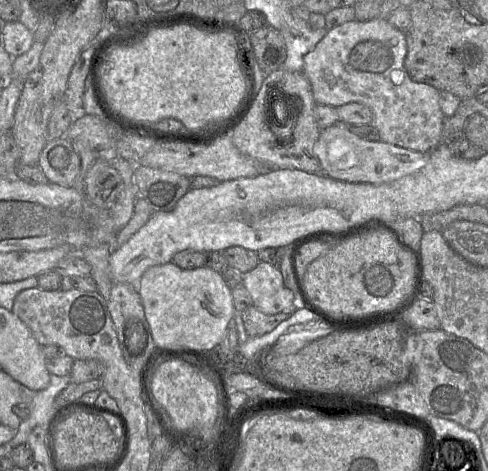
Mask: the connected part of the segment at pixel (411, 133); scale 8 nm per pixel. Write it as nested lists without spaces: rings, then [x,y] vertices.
[[[377,18],[365,22],[360,22],[355,19],[327,31],[326,35],[316,47],[305,56],[303,72],[311,84],[312,93],[317,104],[328,105],[335,108],[351,102],[363,104],[371,109],[373,113],[372,125],[378,130],[382,142],[428,154],[442,142],[445,115],[439,105],[439,91],[428,84],[411,80],[404,67],[406,54],[407,42],[405,34],[391,25],[388,19]]]

